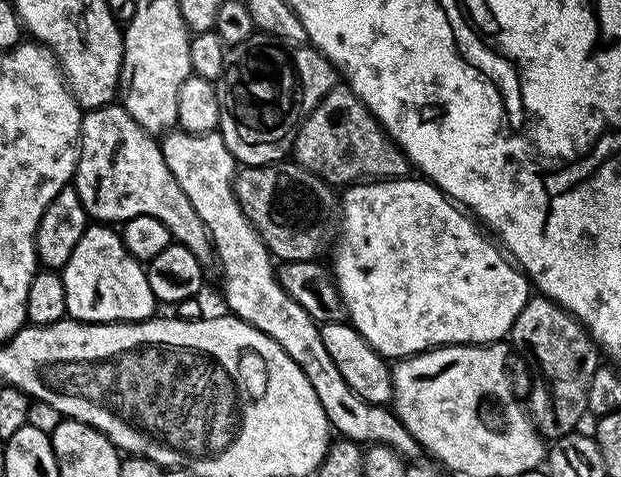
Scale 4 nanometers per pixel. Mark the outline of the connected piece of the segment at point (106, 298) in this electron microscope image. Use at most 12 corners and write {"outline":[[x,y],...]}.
{"outline":[[88,226],[61,274],[67,315],[156,314],[144,264],[114,226]]}

